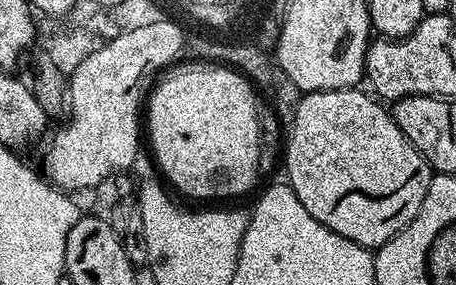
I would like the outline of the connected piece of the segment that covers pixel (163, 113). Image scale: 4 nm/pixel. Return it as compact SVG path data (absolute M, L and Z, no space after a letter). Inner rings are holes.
M191 66L195 67L170 70L148 96L147 139L149 135L153 155L162 173L193 199L229 199L241 195L252 189L261 167L258 92L232 66Z

